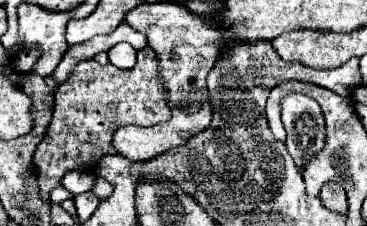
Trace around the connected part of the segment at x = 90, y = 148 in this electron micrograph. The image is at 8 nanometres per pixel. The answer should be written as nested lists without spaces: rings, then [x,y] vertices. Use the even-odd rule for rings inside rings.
[[[147,46],[137,54],[137,66],[133,70],[117,70],[113,64],[99,66],[95,60],[81,61],[75,65],[69,80],[59,86],[55,96],[55,106],[49,132],[45,134],[41,146],[35,150],[33,166],[37,172],[39,182],[39,196],[41,200],[49,202],[49,192],[61,186],[61,180],[71,170],[93,170],[97,162],[107,154],[117,154],[111,144],[113,132],[121,126],[135,124],[135,126],[155,126],[167,122],[171,118],[171,106],[167,100],[167,90],[159,78],[159,64],[155,60],[155,52]]]

